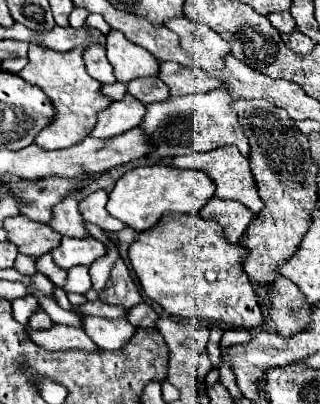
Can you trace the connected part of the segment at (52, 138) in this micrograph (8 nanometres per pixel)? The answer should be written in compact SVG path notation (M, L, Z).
M30 44L28 50L28 64L18 72L26 82L38 86L44 90L44 94L50 96L52 106L56 108L56 120L36 136L36 144L40 148L68 148L88 136L88 130L94 128L96 124L96 114L104 110L112 100L100 94L100 82L94 80L82 62L82 46L74 48L72 52L54 52L50 48Z

